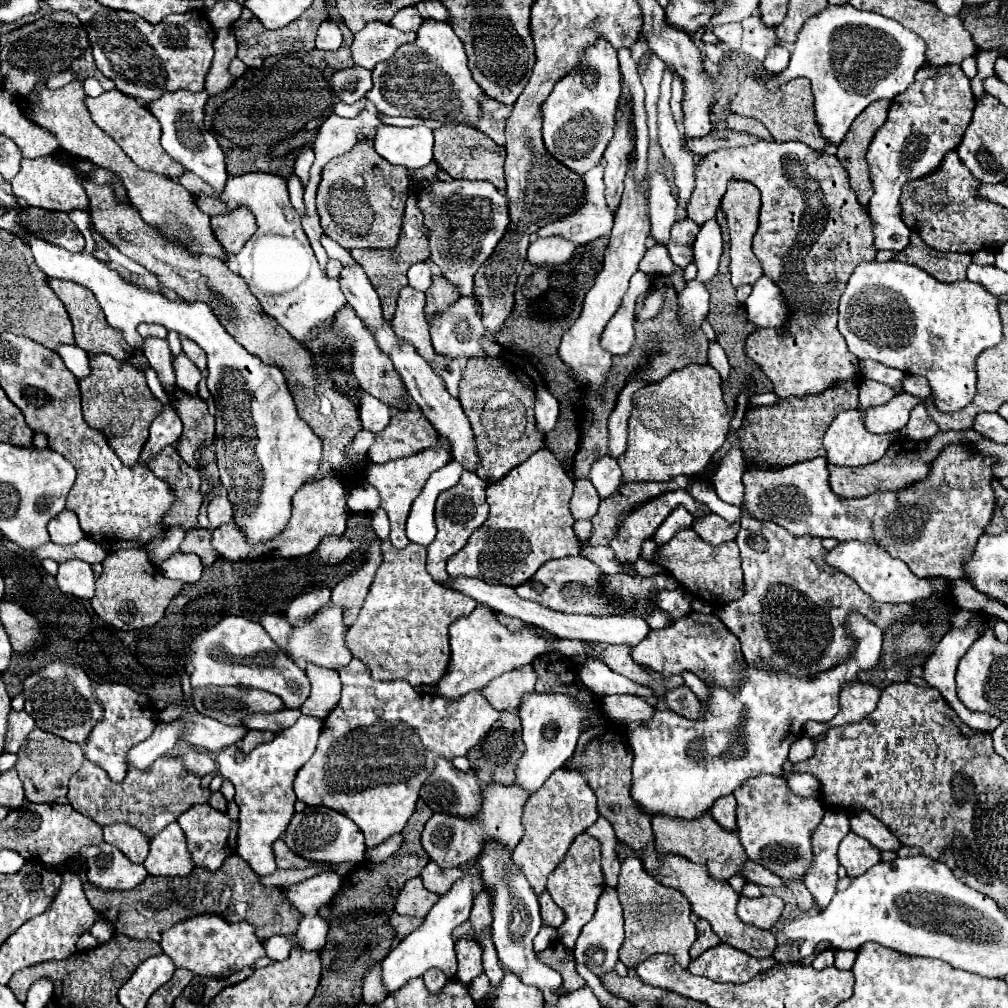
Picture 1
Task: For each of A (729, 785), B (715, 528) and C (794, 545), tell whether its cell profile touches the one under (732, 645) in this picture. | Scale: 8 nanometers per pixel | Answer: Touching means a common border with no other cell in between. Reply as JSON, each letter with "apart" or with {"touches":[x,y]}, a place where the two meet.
{"A":{"touches":[730,688]},"B":"apart","C":{"touches":[733,635]}}

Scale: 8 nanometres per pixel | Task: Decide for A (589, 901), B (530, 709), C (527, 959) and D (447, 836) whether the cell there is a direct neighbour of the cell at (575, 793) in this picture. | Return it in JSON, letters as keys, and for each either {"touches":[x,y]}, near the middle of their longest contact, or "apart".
{"A":{"touches":[562,859]},"B":{"touches":[547,779]},"C":{"touches":[523,874]},"D":{"touches":[522,823]}}

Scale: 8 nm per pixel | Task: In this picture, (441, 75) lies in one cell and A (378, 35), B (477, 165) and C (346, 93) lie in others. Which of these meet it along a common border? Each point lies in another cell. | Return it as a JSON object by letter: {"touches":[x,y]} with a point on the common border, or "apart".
{"A":{"touches":[395,51]},"B":{"touches":[456,123]},"C":{"touches":[371,83]}}

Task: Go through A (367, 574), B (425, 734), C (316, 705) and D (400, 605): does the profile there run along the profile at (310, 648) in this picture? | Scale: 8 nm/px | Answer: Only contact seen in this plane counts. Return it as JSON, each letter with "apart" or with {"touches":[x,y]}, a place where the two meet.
{"A":{"touches":[342,615]},"B":{"touches":[345,664]},"C":{"touches":[320,665]},"D":{"touches":[345,644]}}

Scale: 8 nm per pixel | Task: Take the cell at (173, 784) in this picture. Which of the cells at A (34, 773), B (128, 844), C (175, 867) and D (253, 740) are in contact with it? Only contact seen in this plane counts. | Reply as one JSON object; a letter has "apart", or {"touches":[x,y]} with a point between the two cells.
{"A":{"touches":[72,775]},"B":{"touches":[131,825]},"C":{"touches":[162,829]},"D":"apart"}

